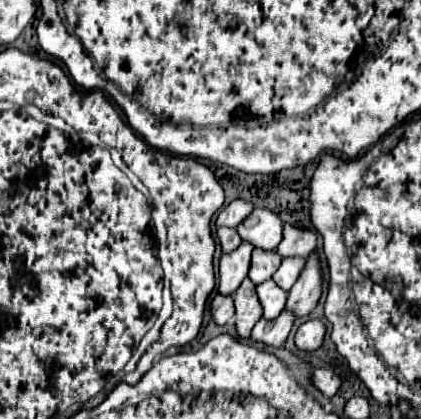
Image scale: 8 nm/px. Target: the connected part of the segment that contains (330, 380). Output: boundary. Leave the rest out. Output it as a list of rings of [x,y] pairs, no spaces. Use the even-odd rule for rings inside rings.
[[[315,369],[311,373],[311,383],[315,385],[315,389],[319,389],[325,397],[333,397],[339,389],[339,377],[331,371],[331,369]]]

